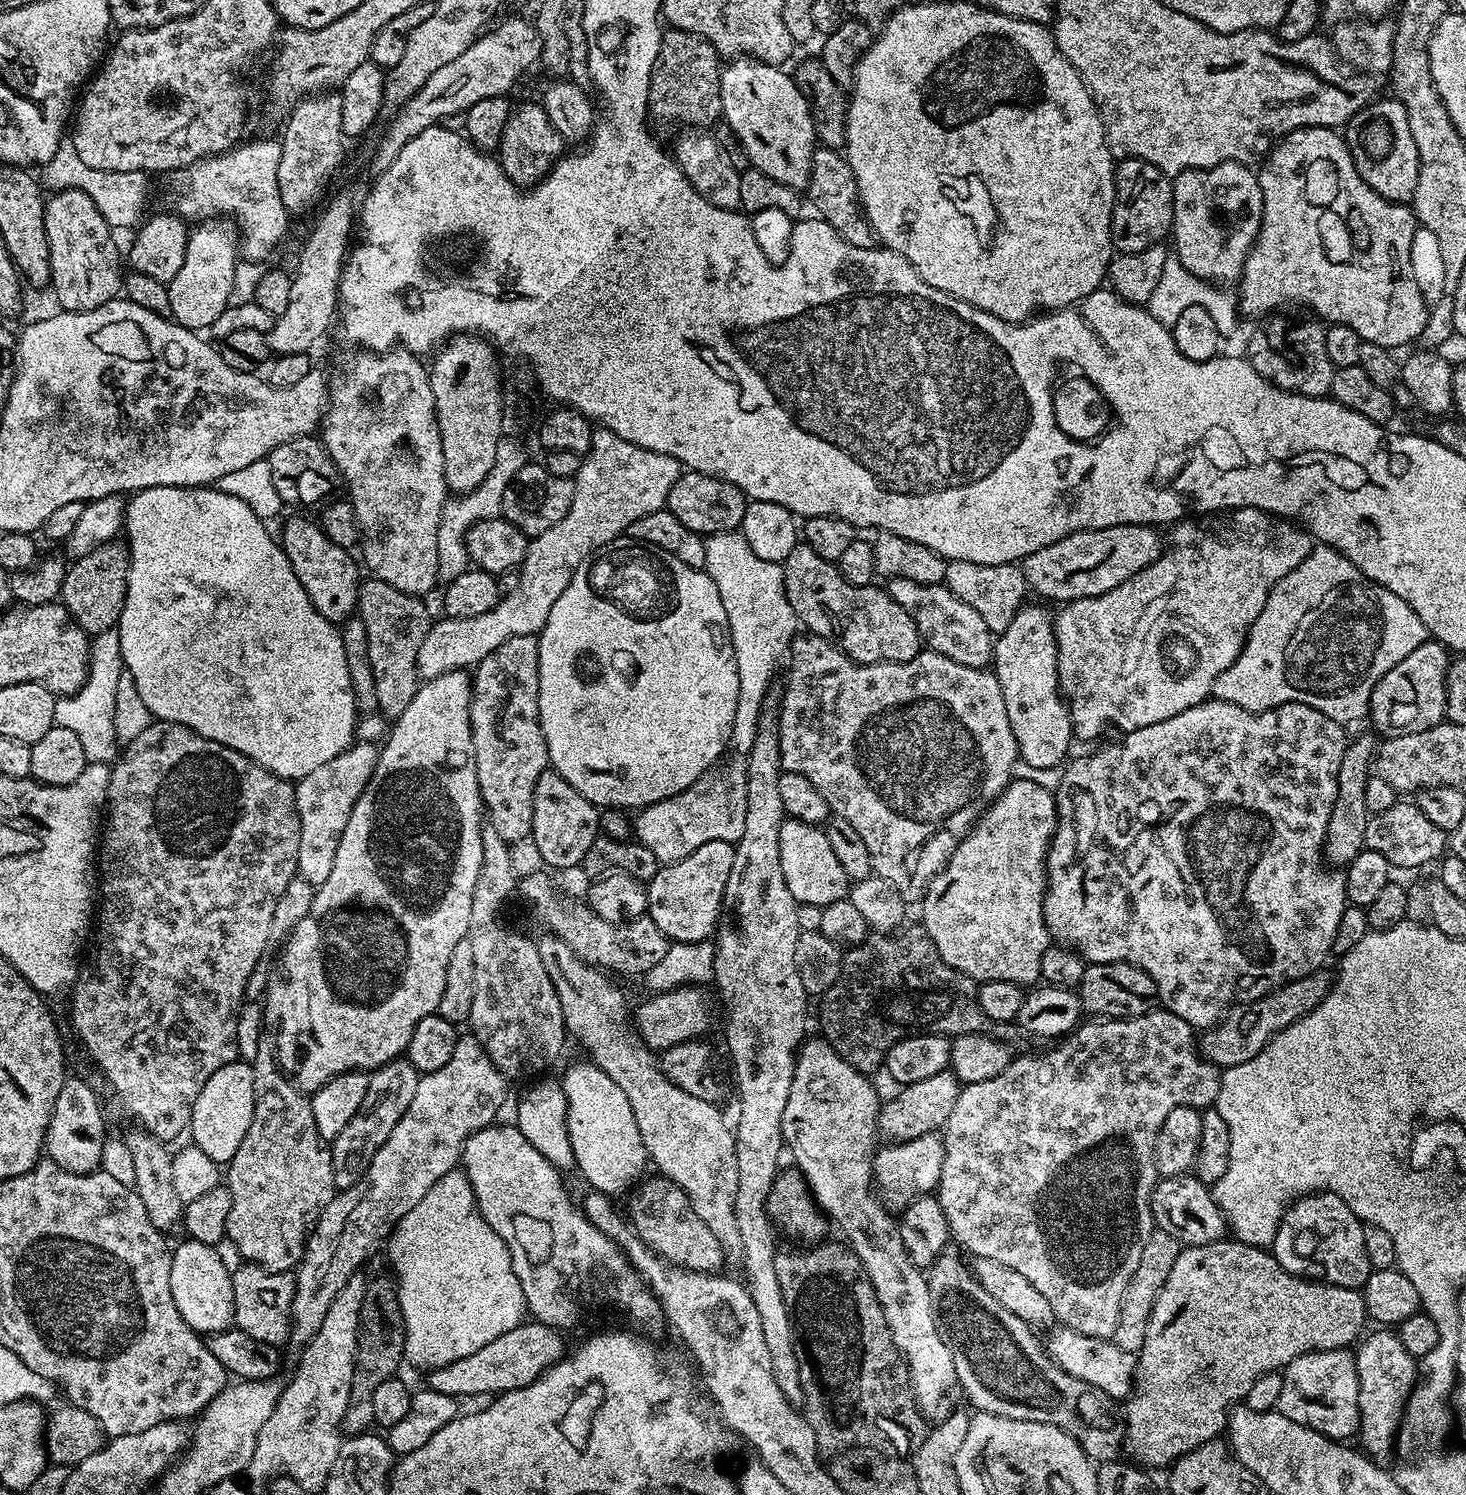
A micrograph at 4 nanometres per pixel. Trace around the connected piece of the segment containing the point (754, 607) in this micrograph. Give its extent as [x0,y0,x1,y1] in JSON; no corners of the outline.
[704,530,798,754]

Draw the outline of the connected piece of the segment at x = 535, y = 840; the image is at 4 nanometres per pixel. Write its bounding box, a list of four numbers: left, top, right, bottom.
[530,770,601,869]

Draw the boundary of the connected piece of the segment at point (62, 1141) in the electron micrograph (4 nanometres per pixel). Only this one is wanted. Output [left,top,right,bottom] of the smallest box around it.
[43,1079,105,1174]

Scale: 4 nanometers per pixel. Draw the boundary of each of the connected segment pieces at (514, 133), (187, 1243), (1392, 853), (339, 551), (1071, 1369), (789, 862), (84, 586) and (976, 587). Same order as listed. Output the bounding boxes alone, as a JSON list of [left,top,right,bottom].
[[498,103,566,190],[170,1238,236,1334],[1365,802,1449,869],[282,516,362,625],[1046,1327,1136,1399],[778,818,849,909],[59,542,128,637],[944,560,1030,634]]

